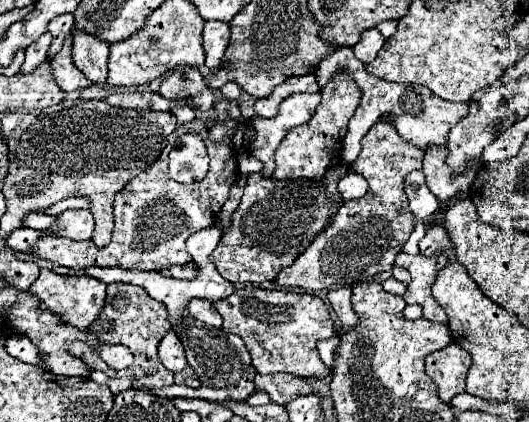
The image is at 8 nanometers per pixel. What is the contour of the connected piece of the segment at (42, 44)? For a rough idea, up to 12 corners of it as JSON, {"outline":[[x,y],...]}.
{"outline":[[43,33],[31,47],[19,73],[33,73],[51,47],[51,35]]}

